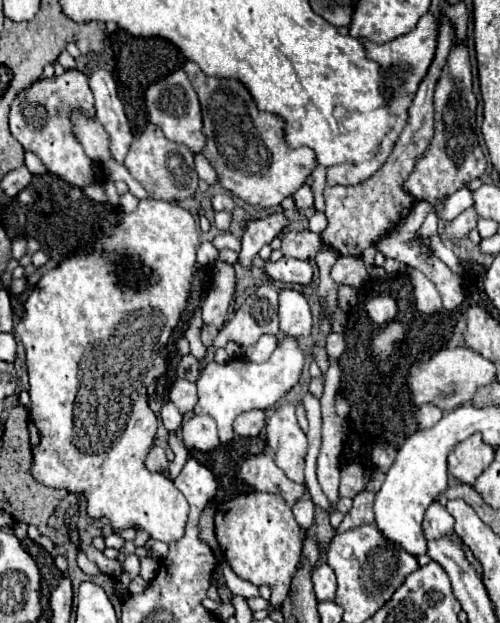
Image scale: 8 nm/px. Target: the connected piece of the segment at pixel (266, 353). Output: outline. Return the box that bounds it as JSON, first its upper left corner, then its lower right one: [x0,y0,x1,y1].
[242,334,278,362]

